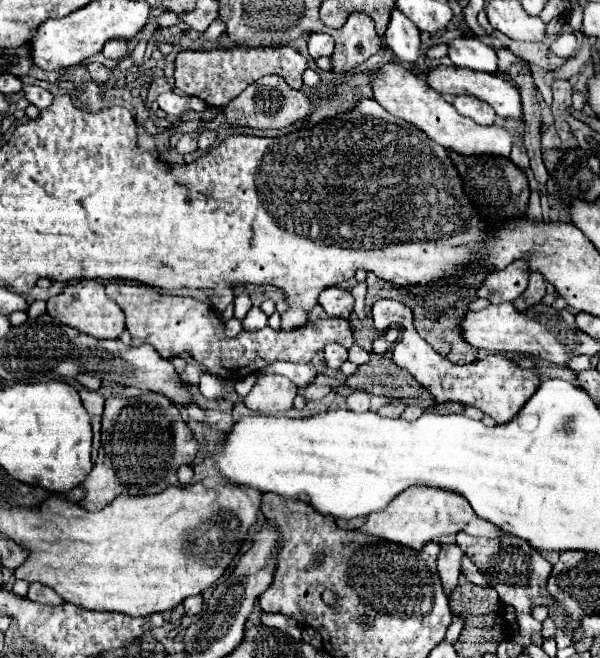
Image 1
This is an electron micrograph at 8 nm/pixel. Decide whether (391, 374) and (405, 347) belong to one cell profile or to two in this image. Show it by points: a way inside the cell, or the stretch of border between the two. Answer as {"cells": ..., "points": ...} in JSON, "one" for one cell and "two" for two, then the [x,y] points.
{"cells":"two","points":[[390,354],[394,364],[408,370],[424,388],[427,388],[432,393],[433,397]]}

